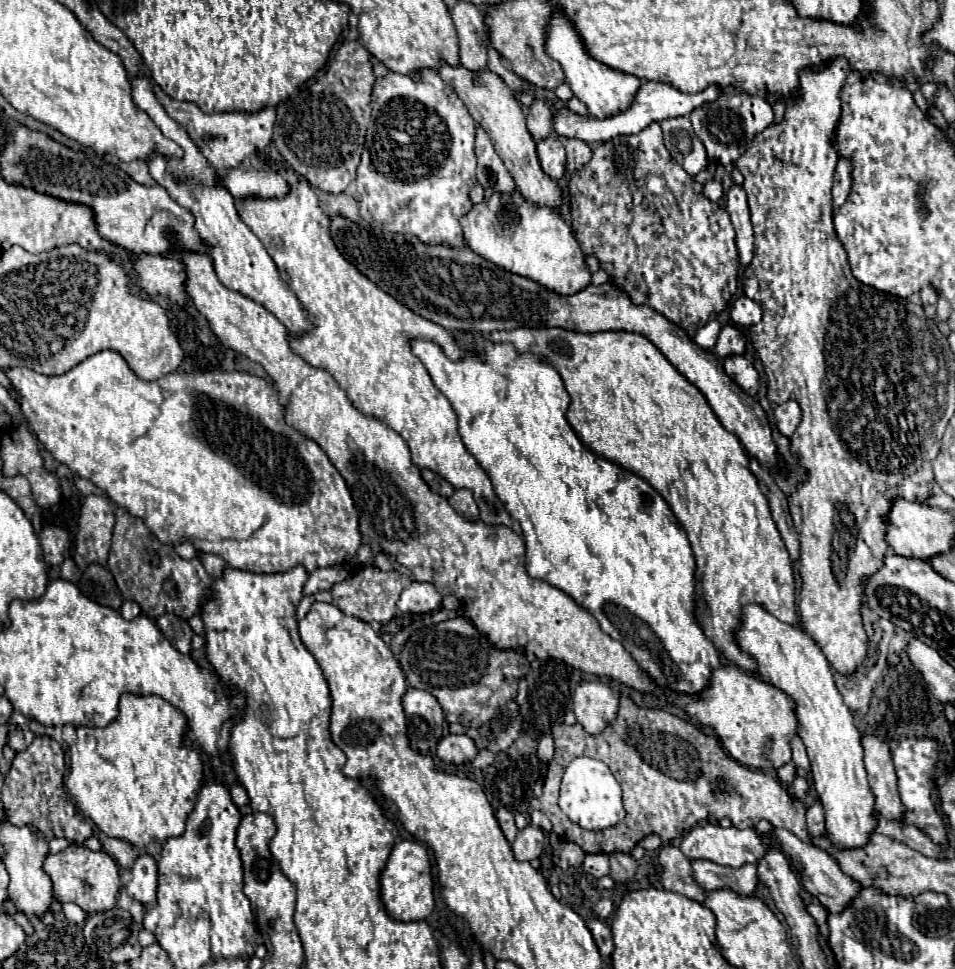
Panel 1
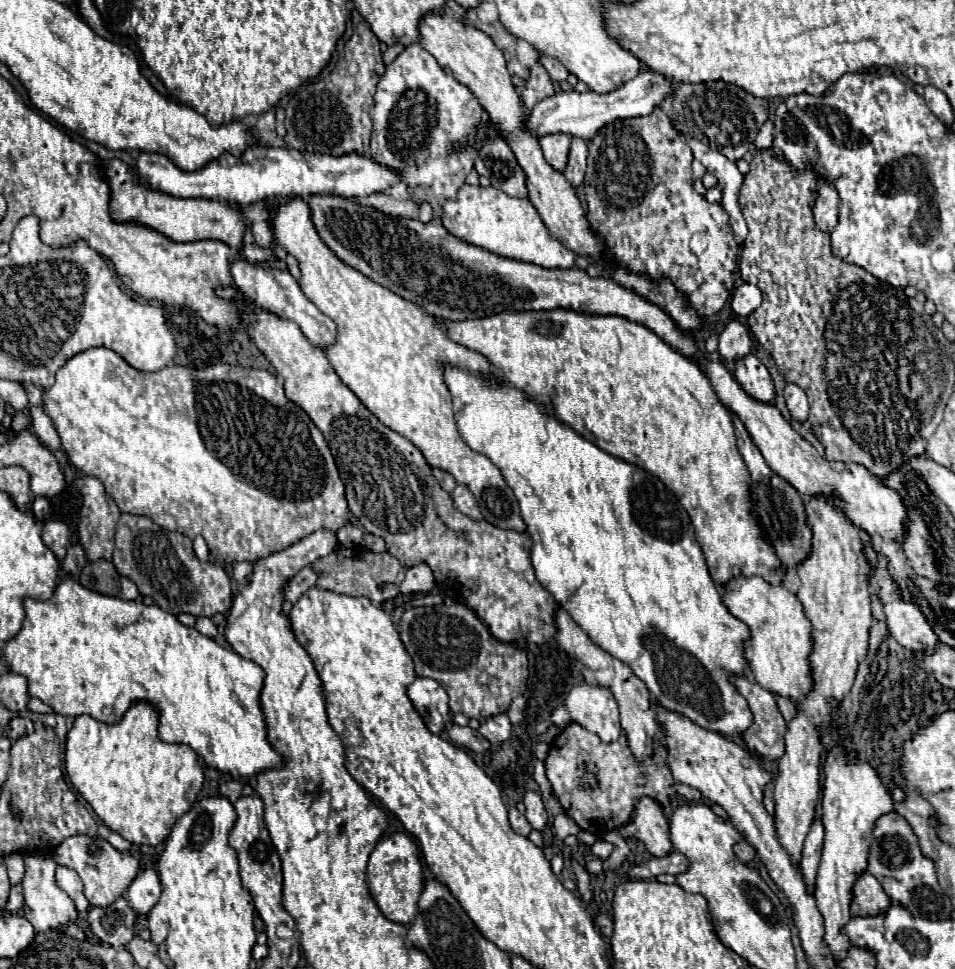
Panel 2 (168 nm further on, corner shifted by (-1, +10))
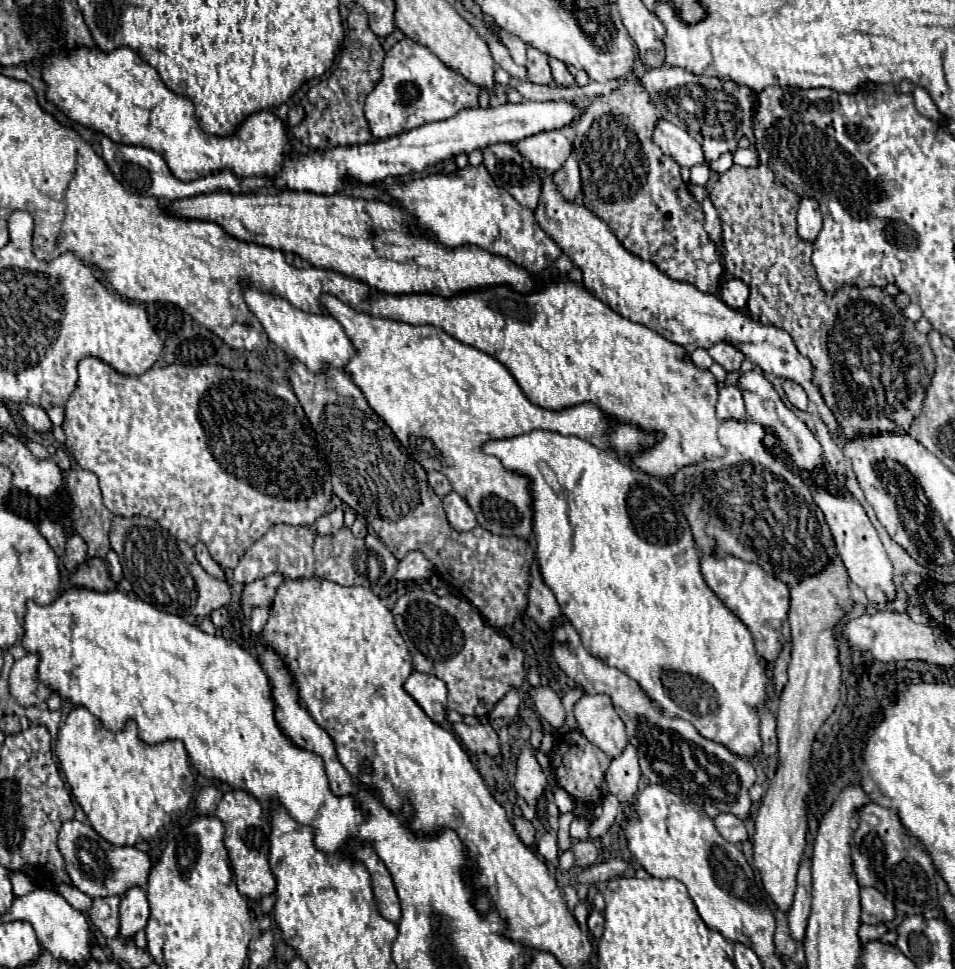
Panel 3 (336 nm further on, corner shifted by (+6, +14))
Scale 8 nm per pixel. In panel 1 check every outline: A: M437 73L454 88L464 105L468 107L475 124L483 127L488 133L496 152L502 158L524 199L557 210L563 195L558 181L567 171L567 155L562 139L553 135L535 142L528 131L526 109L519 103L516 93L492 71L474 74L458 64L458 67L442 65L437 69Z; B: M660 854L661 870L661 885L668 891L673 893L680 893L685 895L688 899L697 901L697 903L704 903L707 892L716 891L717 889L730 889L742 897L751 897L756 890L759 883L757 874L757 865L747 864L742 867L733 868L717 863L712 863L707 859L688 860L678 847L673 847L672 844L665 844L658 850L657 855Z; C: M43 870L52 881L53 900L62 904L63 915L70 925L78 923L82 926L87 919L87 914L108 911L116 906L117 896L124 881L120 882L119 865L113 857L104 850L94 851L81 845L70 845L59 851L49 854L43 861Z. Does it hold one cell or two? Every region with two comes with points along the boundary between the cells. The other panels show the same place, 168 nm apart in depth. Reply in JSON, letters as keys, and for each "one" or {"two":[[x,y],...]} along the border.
{"A":{"two":[[537,142],[535,150],[539,165],[557,182]]},"B":{"two":[[691,860],[693,878],[707,891]]},"C":{"two":[[62,904],[64,902],[73,902],[87,913]]}}

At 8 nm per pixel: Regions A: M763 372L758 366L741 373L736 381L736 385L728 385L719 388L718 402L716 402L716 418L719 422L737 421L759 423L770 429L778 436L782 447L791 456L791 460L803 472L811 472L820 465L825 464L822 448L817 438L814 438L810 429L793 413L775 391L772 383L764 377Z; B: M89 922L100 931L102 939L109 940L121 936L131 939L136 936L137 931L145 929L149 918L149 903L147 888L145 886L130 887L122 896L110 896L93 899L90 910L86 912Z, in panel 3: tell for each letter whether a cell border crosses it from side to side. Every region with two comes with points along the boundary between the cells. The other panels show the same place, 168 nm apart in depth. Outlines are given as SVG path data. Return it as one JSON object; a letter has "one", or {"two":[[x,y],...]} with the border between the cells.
{"A":{"two":[[736,385],[741,393],[747,419]]},"B":{"two":[[121,896],[118,903],[119,935]]}}

